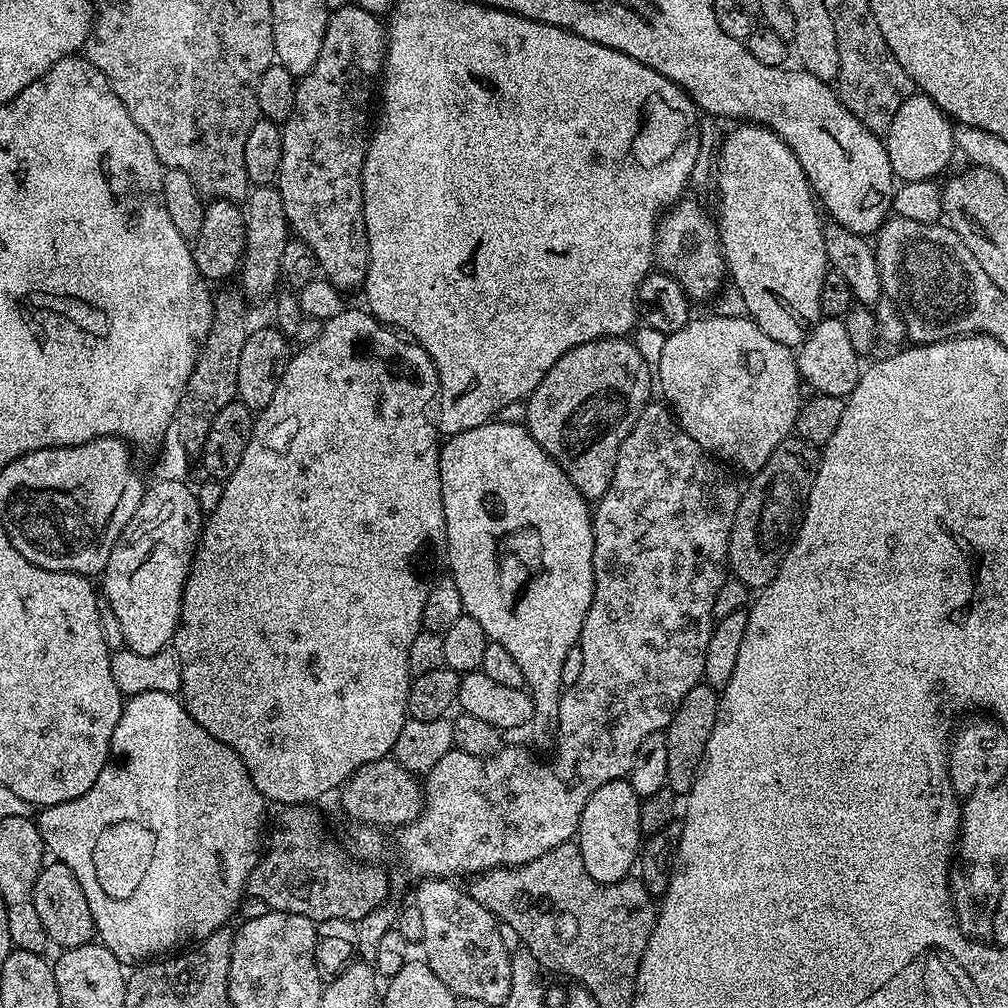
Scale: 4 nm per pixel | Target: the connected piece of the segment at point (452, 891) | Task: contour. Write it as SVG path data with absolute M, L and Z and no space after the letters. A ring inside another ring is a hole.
M424 878L416 888L415 903L422 910L424 938L422 941L423 959L446 982L446 986L458 998L479 998L481 1002L490 1002L494 1006L503 1006L506 994L510 994L510 948L504 945L505 933L492 911L478 902L467 891L459 888L459 883L448 878Z

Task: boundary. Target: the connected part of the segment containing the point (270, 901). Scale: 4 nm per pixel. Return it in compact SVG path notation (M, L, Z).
M289 805L276 820L266 844L261 860L251 871L247 893L260 898L264 905L275 911L298 914L310 918L317 924L330 918L342 918L352 923L368 916L374 909L381 907L387 900L390 884L387 876L378 868L358 866L347 858L343 850L334 842L326 840L322 828L322 818L311 805Z

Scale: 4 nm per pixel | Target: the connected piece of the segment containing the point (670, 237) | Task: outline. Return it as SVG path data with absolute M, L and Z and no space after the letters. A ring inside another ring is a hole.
M681 198L667 209L659 217L656 226L656 247L654 249L654 260L659 271L672 277L676 283L682 286L682 290L688 295L689 301L708 300L720 288L720 283L726 280L726 265L724 254L720 246L720 234L715 219L708 217L708 212L696 200Z

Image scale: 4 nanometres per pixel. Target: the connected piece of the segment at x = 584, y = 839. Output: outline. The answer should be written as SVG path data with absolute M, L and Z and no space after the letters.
M627 779L606 782L606 786L598 786L594 794L590 797L590 802L586 802L586 810L582 810L580 819L580 831L578 833L578 843L582 862L586 862L586 870L590 878L594 878L600 884L613 884L619 880L625 879L628 872L633 871L637 863L642 847L642 833L639 824L639 812L642 797L628 785Z

